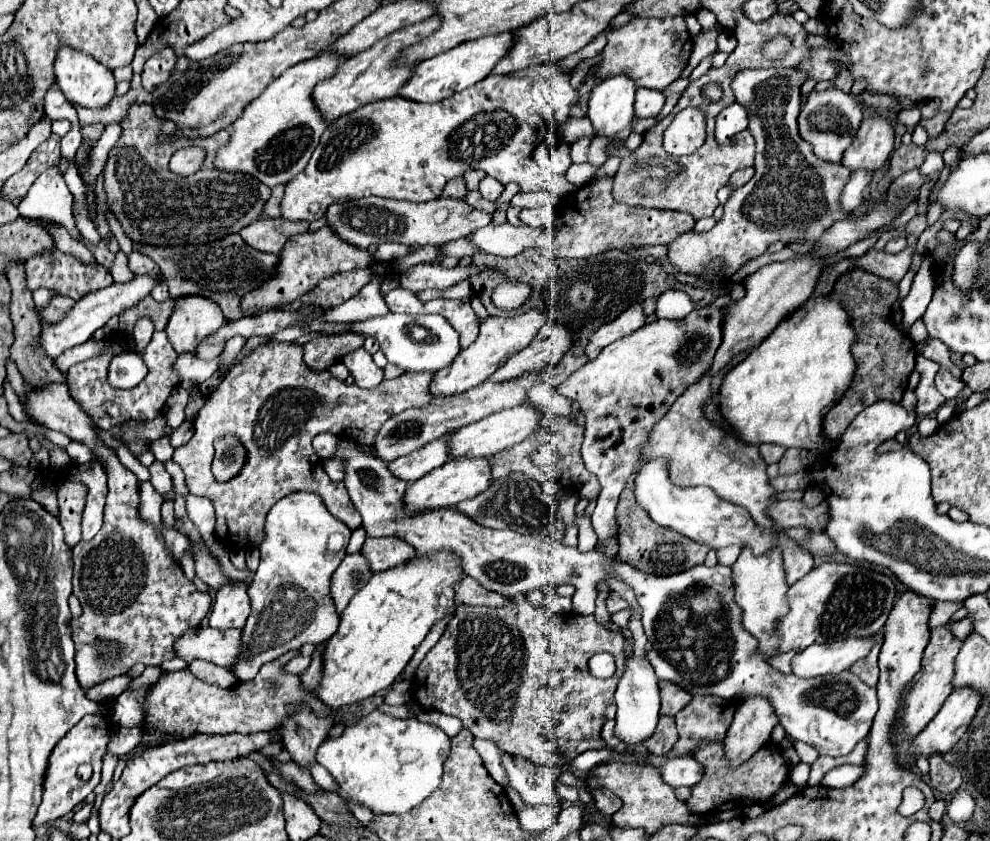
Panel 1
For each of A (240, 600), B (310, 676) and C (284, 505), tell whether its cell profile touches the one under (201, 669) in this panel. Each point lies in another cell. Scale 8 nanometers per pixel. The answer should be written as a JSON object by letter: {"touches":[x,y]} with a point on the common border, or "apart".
{"A":"apart","B":"apart","C":{"touches":[233,675]}}

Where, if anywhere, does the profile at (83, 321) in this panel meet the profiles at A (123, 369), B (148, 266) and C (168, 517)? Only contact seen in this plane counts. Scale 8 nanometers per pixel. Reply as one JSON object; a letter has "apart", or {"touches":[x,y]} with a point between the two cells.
{"A":"apart","B":{"touches":[148,275]},"C":"apart"}

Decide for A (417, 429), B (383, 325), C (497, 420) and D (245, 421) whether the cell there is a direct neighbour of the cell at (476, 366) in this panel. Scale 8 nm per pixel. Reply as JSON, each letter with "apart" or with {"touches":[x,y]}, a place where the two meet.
{"A":{"touches":[458,393]},"B":{"touches":[447,364]},"C":"apart","D":{"touches":[429,386]}}

